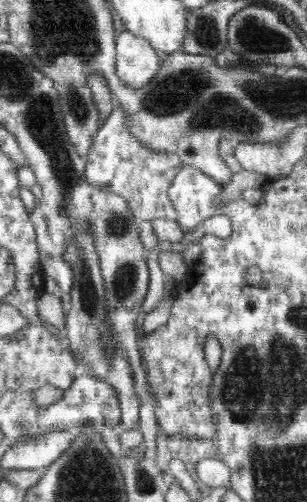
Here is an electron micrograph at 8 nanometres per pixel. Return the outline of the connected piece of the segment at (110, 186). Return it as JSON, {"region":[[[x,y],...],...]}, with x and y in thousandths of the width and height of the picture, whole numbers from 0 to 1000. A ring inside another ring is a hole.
{"region":[[[375,213],[332,243],[283,311],[283,363],[303,375],[339,375],[345,382],[391,390],[450,442],[511,434],[573,440],[570,414],[541,378],[603,329],[564,305],[511,303],[466,291],[440,269],[427,269],[414,247],[407,217],[394,213]]]}

